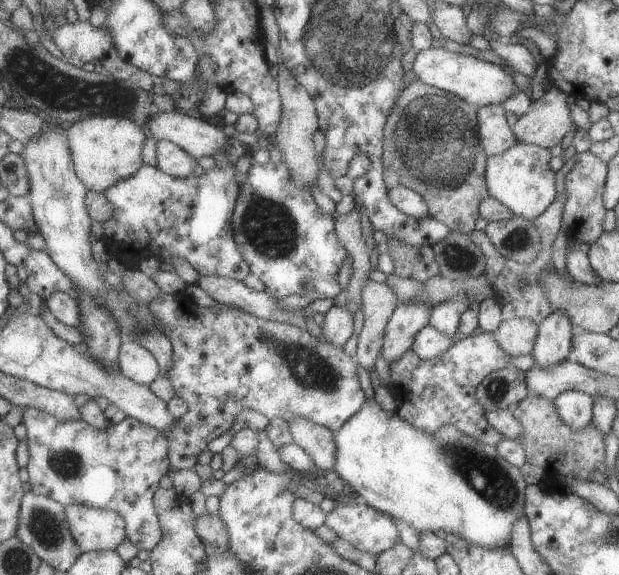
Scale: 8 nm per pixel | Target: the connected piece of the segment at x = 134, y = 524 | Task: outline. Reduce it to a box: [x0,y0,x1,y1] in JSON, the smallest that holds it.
[22,407,171,552]

